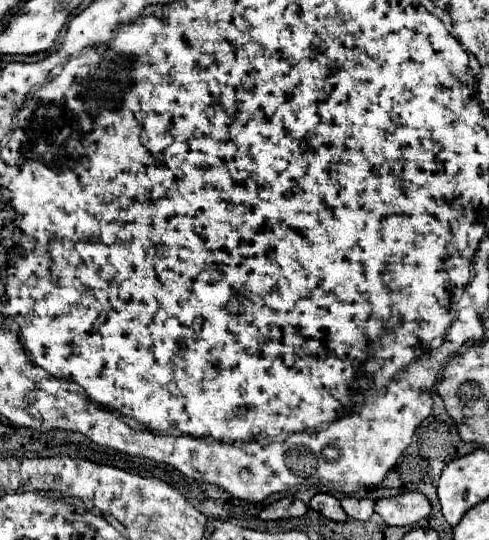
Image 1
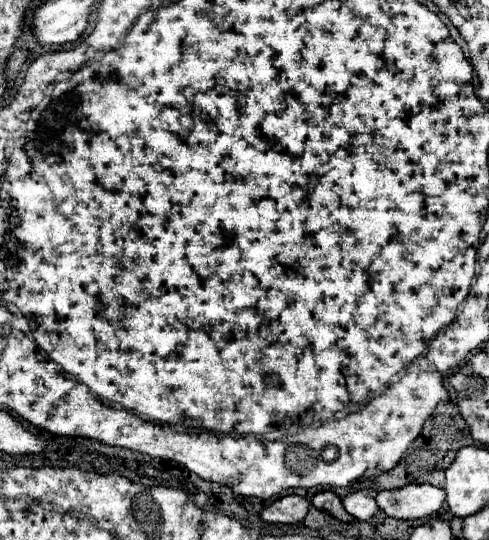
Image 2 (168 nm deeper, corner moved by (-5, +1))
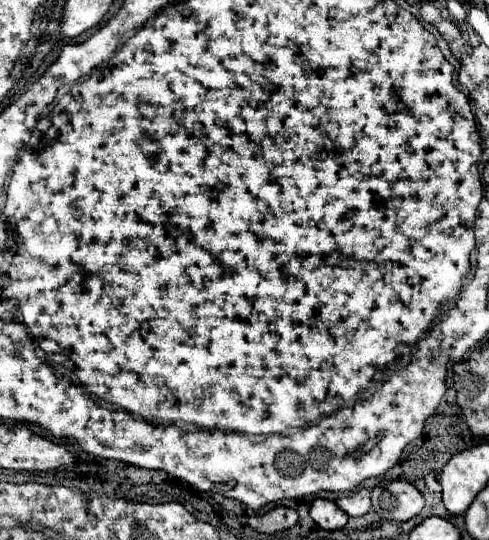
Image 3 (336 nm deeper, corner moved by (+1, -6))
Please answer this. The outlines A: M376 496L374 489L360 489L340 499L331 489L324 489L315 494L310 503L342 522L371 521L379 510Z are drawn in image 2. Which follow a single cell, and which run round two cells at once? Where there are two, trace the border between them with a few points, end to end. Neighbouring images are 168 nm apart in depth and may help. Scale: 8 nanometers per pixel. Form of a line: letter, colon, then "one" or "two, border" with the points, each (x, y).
A: two, border (341, 498), (344, 509), (355, 520)

